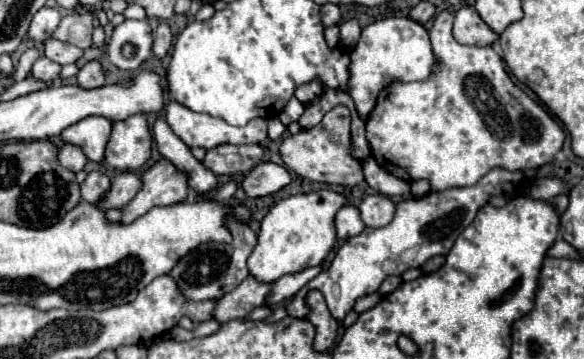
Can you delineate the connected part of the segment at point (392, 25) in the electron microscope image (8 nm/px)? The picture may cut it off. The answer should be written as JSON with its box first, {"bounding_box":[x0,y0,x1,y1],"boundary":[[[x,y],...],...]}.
{"bounding_box":[350,16,438,120],"boundary":[[[390,16],[378,22],[368,24],[362,30],[362,36],[358,44],[354,46],[354,52],[350,52],[350,96],[356,104],[358,114],[366,120],[372,112],[378,92],[388,86],[390,82],[412,82],[412,80],[426,80],[434,66],[438,66],[438,58],[432,50],[432,42],[428,36],[428,30],[412,20],[412,18],[398,18]]]}

